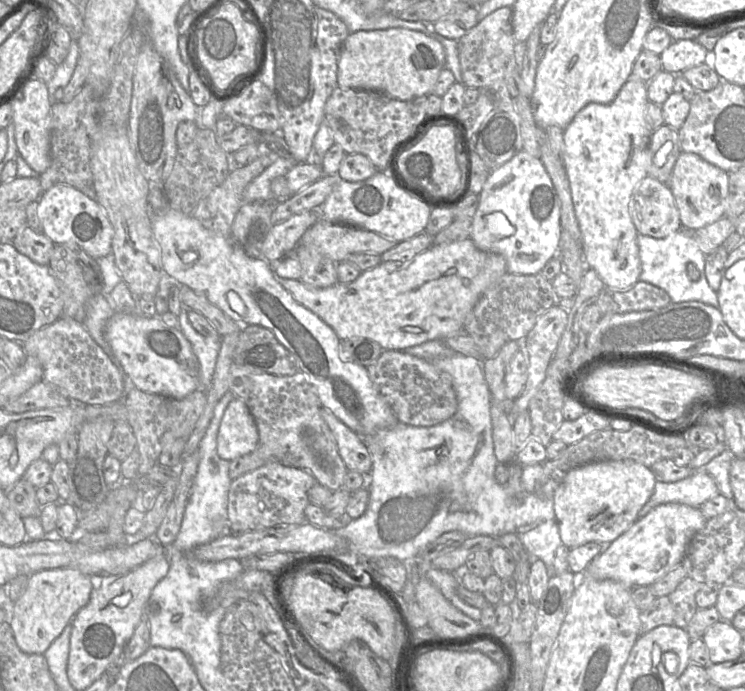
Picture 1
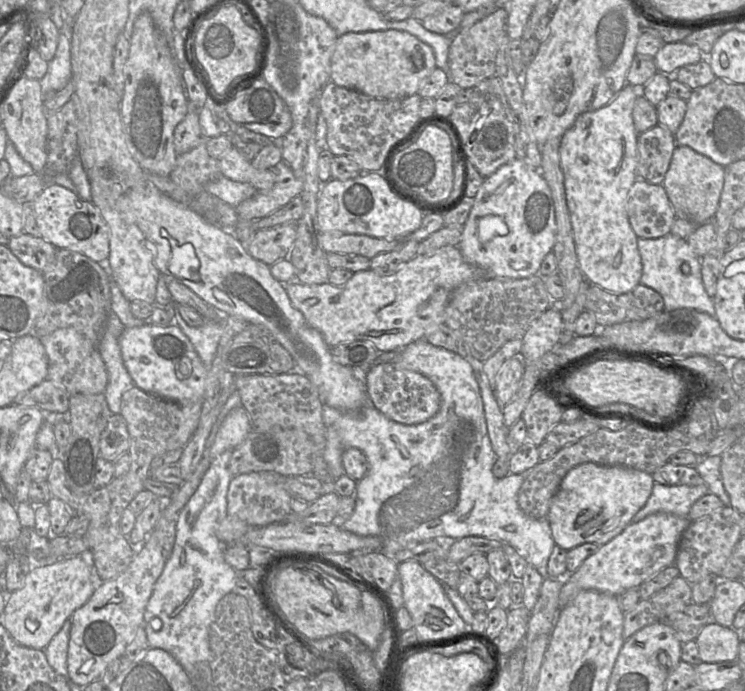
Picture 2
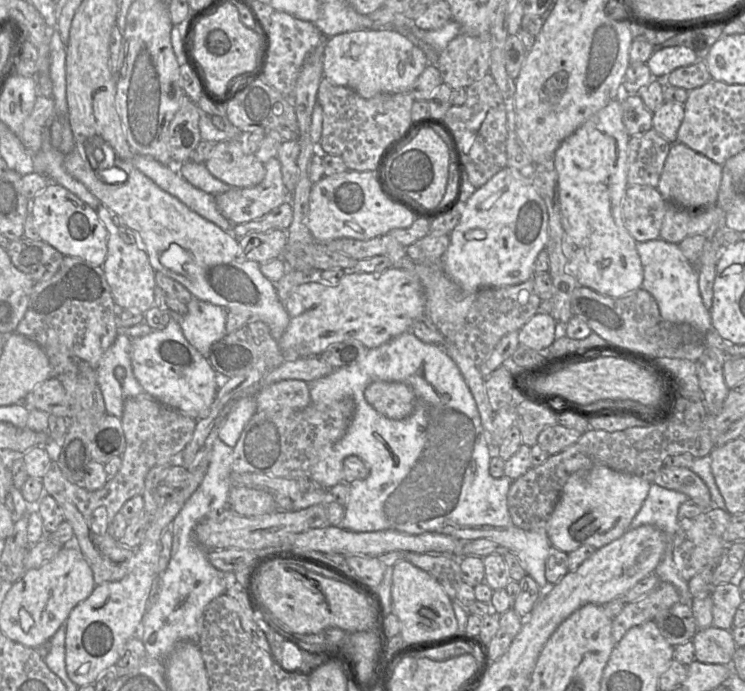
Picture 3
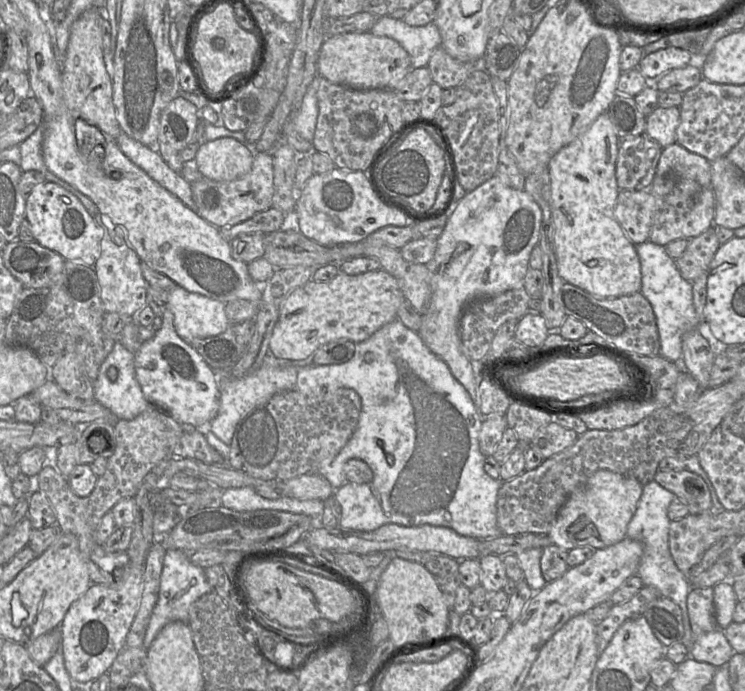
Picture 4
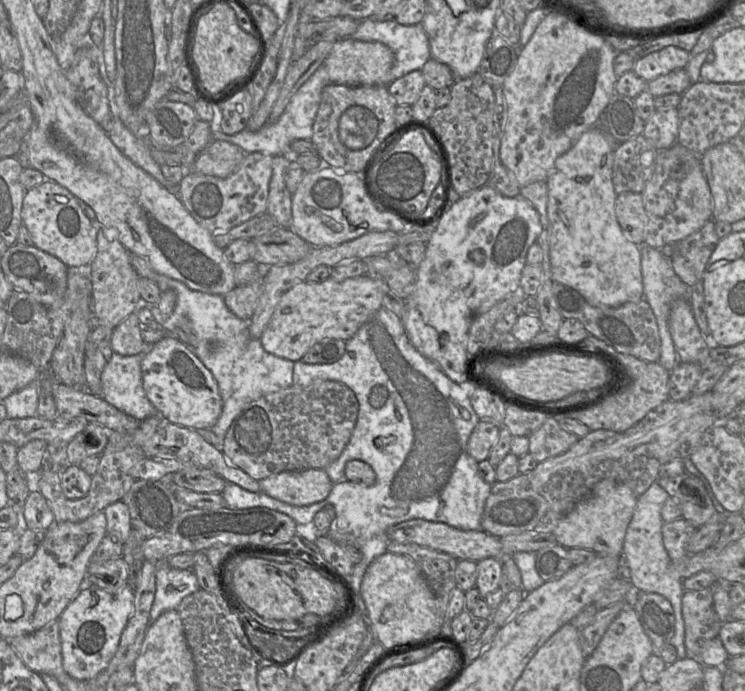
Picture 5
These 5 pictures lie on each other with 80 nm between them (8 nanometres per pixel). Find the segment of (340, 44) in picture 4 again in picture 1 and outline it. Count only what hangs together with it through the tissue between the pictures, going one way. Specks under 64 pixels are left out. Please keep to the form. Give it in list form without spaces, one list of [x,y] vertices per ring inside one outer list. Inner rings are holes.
[[[406,28],[357,31],[349,34],[338,61],[338,87],[376,91],[399,100],[432,94],[440,72],[445,68],[442,44],[420,31]]]

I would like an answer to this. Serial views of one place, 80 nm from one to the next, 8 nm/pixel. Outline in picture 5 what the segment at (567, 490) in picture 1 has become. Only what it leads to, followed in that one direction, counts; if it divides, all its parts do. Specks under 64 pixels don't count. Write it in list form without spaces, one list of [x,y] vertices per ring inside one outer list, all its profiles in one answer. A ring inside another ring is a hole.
[[[602,479],[590,494],[578,502],[558,522],[553,534],[566,549],[585,548],[597,555],[622,556],[625,534],[634,514],[638,497],[624,483]]]

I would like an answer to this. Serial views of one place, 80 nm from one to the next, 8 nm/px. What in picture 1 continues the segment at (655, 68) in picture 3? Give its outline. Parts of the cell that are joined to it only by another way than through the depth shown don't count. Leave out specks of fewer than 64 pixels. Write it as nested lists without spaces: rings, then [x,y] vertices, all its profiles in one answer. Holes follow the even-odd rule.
[[[696,40],[673,41],[660,55],[662,69],[672,74],[704,64],[710,60],[707,51]]]

